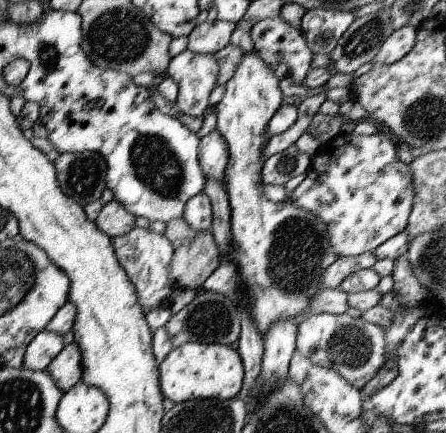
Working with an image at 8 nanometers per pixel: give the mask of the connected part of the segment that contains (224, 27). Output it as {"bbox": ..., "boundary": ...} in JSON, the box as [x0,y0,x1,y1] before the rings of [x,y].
{"bbox":[187,19,237,55],"boundary":[[[219,19],[203,21],[187,37],[187,51],[199,55],[215,55],[217,51],[225,49],[231,43],[231,33],[235,27],[237,27],[235,23]]]}

